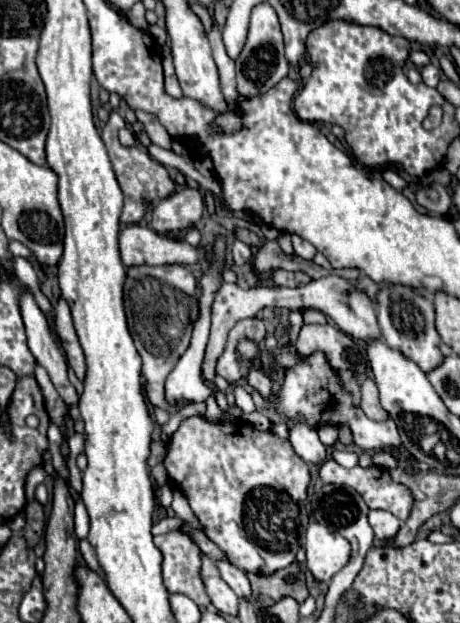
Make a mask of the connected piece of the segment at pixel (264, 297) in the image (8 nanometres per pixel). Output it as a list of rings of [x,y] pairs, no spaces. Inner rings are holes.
[[[222,282],[222,286],[218,288],[218,292],[214,296],[212,310],[210,310],[212,312],[212,326],[210,326],[210,338],[208,338],[208,346],[206,346],[206,354],[204,354],[204,362],[202,362],[202,380],[206,384],[212,384],[214,378],[216,378],[216,370],[214,370],[216,360],[224,352],[230,328],[242,318],[256,316],[266,306],[278,308],[278,296],[280,296],[280,288],[276,288],[276,286],[270,286],[270,288],[240,288],[238,284]]]

